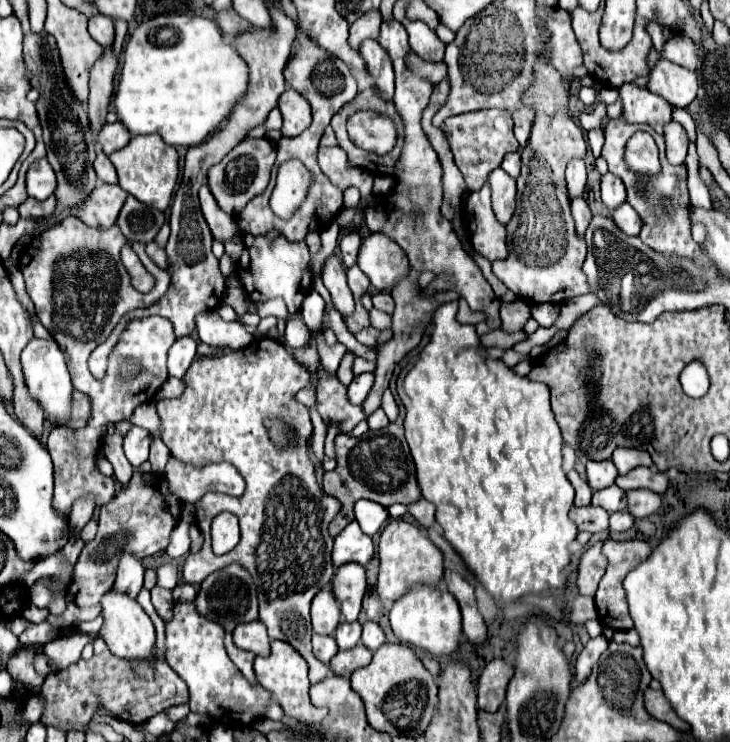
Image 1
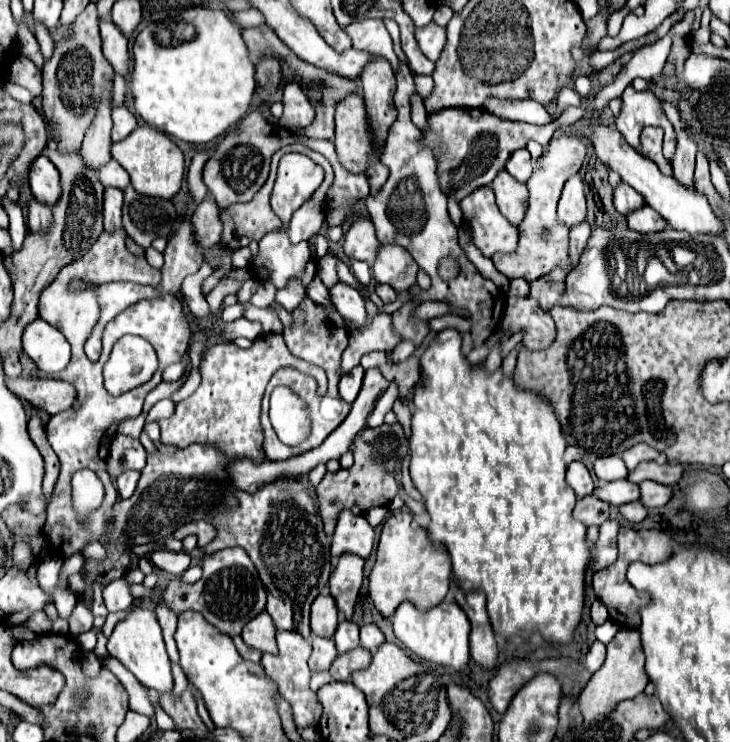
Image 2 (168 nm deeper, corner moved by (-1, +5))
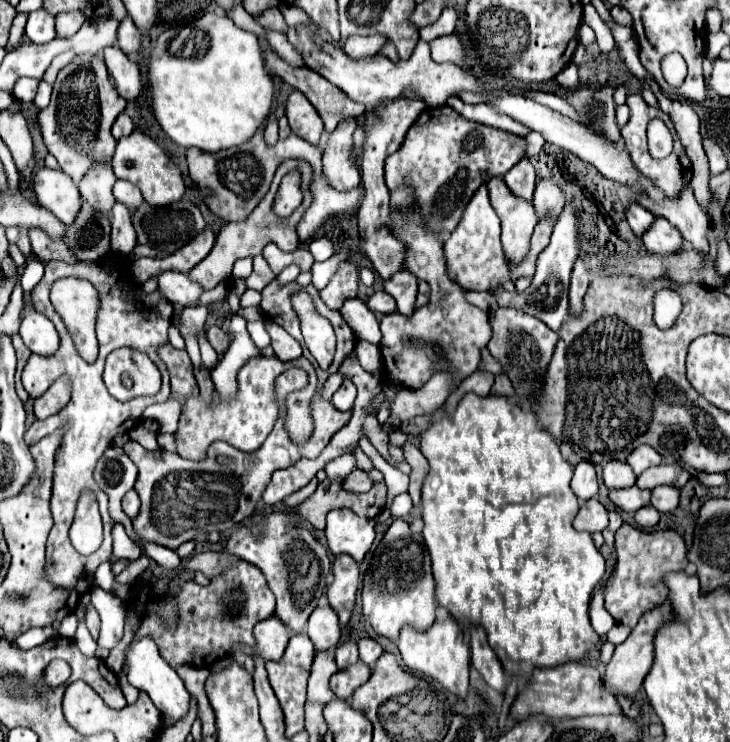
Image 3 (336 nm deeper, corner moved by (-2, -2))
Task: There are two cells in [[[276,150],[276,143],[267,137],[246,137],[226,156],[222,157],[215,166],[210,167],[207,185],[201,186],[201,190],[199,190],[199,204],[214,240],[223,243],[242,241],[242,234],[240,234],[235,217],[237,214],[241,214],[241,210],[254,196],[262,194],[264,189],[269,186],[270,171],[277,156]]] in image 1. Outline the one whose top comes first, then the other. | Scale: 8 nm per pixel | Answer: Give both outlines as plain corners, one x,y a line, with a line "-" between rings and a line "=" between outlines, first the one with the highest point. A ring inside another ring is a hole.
246,137
237,146
234,146
226,156
222,157
215,166
210,167
207,175
207,185
216,200
217,206
223,212
230,214
230,217
236,217
237,214
241,214
241,210
254,196
264,192
271,181
270,171
276,160
276,150
276,143
267,137
=
208,185
201,186
199,190
199,204
214,240
223,243
242,241
242,234
240,234
235,217
230,217
230,214
226,214
217,206

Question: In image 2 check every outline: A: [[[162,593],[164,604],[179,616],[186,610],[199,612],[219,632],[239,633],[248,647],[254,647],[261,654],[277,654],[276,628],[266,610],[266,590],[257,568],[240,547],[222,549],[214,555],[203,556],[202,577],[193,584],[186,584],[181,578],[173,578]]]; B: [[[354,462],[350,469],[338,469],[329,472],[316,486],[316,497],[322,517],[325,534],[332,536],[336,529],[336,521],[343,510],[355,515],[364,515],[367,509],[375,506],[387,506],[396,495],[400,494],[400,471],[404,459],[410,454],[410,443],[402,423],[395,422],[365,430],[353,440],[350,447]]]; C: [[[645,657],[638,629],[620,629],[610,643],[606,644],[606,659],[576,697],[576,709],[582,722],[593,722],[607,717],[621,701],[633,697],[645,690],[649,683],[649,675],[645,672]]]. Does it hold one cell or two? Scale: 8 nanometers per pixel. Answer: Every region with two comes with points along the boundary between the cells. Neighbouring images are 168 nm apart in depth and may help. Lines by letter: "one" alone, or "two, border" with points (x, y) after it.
A: two, border (264, 611), (252, 617), (242, 627), (241, 633)
B: one
C: one

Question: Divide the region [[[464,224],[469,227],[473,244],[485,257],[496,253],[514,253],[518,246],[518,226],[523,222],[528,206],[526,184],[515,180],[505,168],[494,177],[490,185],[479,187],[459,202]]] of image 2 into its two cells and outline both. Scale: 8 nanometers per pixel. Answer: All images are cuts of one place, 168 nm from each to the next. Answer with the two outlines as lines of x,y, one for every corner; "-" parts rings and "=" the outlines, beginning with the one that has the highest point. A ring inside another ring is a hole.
505,168
494,177
490,184
496,197
500,213
518,227
523,222
528,206
528,190
526,184
515,180
=
490,185
479,187
459,202
464,224
469,227
473,244
485,257
514,253
518,246
518,227
500,213

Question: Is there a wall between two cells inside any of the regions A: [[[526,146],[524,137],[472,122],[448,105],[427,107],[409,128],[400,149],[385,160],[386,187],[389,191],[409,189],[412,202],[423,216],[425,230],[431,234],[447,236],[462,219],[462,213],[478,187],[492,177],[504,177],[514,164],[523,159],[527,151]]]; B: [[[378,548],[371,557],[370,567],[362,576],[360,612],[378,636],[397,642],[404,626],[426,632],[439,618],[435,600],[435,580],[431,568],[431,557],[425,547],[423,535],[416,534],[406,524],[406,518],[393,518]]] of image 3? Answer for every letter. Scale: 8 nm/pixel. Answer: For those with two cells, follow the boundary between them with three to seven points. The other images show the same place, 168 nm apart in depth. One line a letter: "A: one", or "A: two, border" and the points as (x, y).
A: one
B: one

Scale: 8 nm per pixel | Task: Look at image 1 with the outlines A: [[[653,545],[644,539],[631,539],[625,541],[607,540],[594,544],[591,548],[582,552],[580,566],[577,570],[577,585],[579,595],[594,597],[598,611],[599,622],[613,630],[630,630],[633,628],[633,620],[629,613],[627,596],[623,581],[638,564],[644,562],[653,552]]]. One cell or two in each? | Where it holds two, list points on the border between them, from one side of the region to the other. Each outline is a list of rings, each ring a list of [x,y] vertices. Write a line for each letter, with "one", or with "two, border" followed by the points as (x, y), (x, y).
A: two, border (605, 542), (602, 552), (606, 558), (606, 566), (604, 573), (599, 579), (594, 596)

